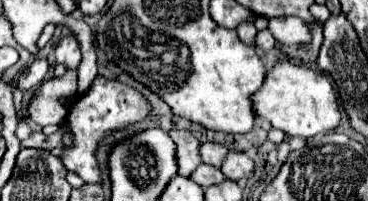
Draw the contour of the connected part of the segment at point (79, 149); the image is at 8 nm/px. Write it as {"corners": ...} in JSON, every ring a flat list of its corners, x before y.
{"corners":[[97,74,91,88,83,96,79,94,75,98,75,102,71,102,71,106,69,106,67,124,73,132,73,148,63,150,63,154,61,154,63,164,71,172,79,174,87,184,99,184,101,182,101,168,99,168,99,162,95,160,95,150,97,150,99,142,111,130,123,130,127,126,141,122,143,118,149,116,149,112,151,112,151,104,139,90,135,90,127,84,121,84,119,80,109,80,101,74]]}

